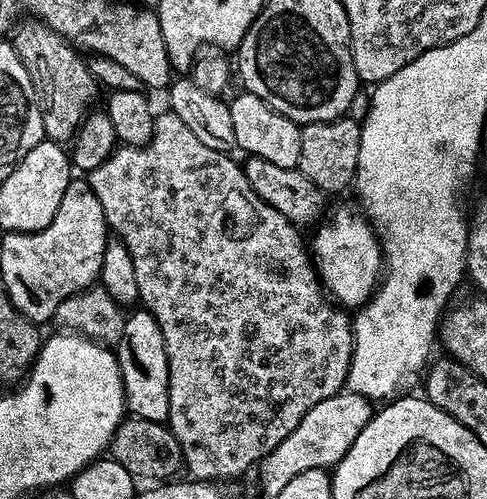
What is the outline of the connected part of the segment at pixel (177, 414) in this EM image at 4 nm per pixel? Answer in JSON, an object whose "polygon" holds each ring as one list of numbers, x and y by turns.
{"polygon":[[170,109,159,112,154,121,154,131,150,141,141,147,117,146,98,169,87,172,86,178,90,189,94,189,94,197,102,205,104,220,108,223,111,234,126,245,130,253,130,261,134,261,134,273,138,277,139,302,143,310,148,311,158,321,158,329,162,329,162,341,166,341,166,357,168,358,168,392,170,393,170,413,167,426,171,427,178,445,184,450,184,467,191,478,196,481,224,481,235,475,244,475,255,468,261,459,271,451,318,405,318,401,326,401,326,397,336,395,347,384,350,361,354,353,354,337,352,336,352,319,347,310,341,309,335,302,326,298,318,272,306,250,306,243,300,240,297,224,292,223,278,209,266,205,254,193,250,181,246,181,244,168,239,162,232,160,231,154,215,151,202,145,194,132,187,127]]}

